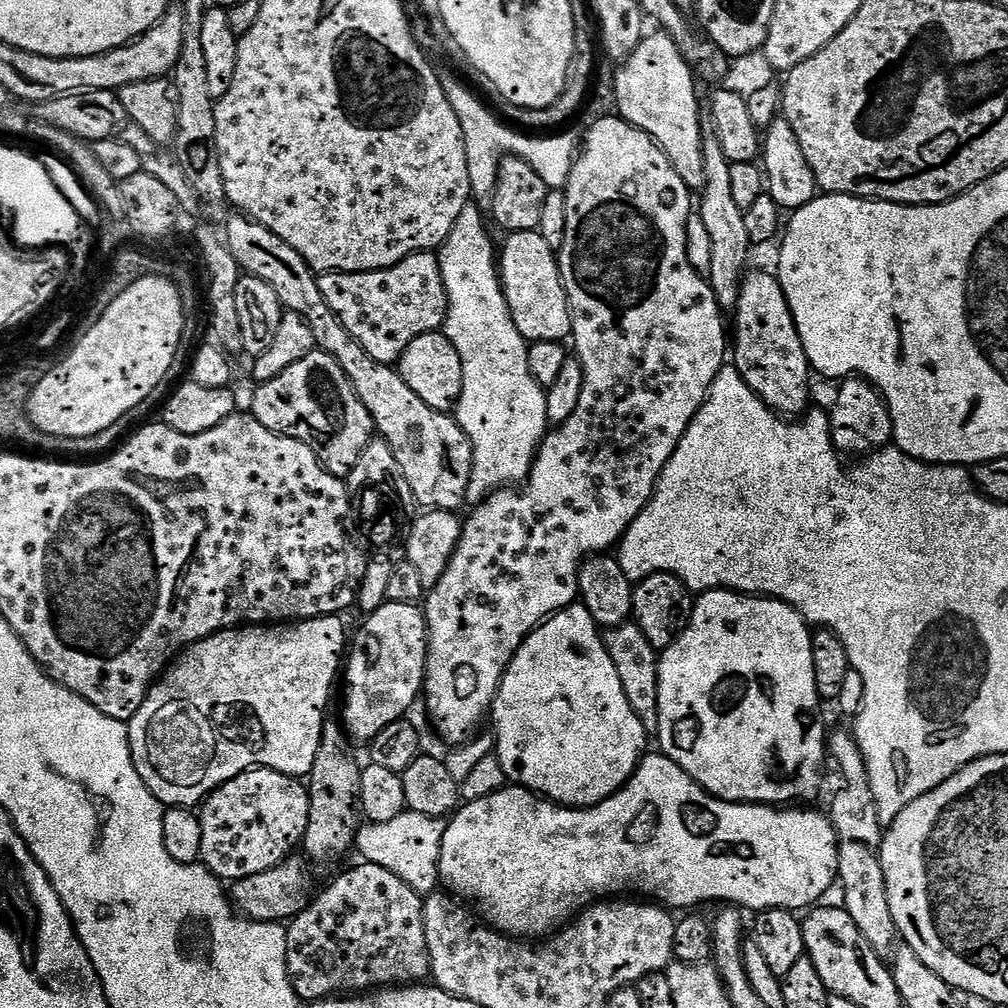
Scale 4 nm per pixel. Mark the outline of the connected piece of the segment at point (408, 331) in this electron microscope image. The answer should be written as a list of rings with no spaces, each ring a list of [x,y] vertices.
[[[435,251],[416,252],[398,262],[392,268],[383,268],[377,272],[325,272],[319,277],[322,298],[338,314],[342,326],[350,330],[350,338],[374,358],[379,364],[399,365],[402,354],[414,338],[443,329],[444,319],[448,317],[448,295],[442,282],[440,258]]]

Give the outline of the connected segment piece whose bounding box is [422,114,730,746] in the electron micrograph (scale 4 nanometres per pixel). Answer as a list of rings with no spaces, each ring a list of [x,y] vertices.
[[[611,115],[594,121],[589,126],[584,140],[582,136],[582,151],[577,155],[568,183],[563,189],[566,198],[566,238],[558,249],[558,259],[560,276],[564,280],[568,304],[572,308],[571,339],[576,340],[574,356],[584,371],[584,385],[582,398],[578,398],[578,410],[574,410],[567,422],[553,427],[545,435],[540,449],[536,452],[532,472],[522,486],[509,486],[500,489],[499,492],[493,492],[471,509],[468,520],[466,516],[463,521],[464,529],[450,558],[450,566],[446,566],[446,574],[442,574],[438,586],[431,588],[422,604],[428,627],[428,661],[424,671],[422,700],[423,703],[428,703],[428,712],[436,723],[436,732],[448,746],[465,744],[477,735],[481,727],[480,719],[489,715],[502,678],[522,642],[548,617],[577,603],[580,595],[580,565],[589,557],[615,549],[624,537],[624,531],[634,522],[634,518],[638,518],[638,514],[642,514],[644,507],[652,501],[652,495],[656,493],[656,483],[660,481],[666,462],[670,462],[678,442],[684,437],[690,422],[704,404],[718,370],[726,364],[724,351],[727,348],[729,351],[730,340],[729,337],[728,340],[724,337],[725,313],[712,293],[712,285],[705,277],[696,273],[694,266],[690,266],[690,258],[686,258],[686,226],[689,216],[694,212],[694,200],[688,197],[691,196],[690,189],[686,182],[682,182],[682,178],[678,178],[678,170],[674,170],[670,158],[666,158],[666,154],[656,145],[655,140],[650,139],[641,128],[627,124],[619,115]]]

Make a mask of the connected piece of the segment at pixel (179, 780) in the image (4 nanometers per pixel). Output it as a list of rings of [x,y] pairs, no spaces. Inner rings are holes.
[[[339,615],[316,616],[313,620],[280,622],[275,626],[221,628],[213,636],[194,642],[177,655],[163,675],[148,689],[148,696],[128,724],[128,741],[132,747],[134,766],[142,782],[146,782],[146,786],[160,799],[161,804],[174,808],[192,808],[207,800],[211,792],[215,792],[217,788],[230,782],[238,774],[250,772],[253,768],[269,768],[297,778],[307,777],[314,766],[314,758],[318,758],[318,746],[322,738],[324,721],[329,715],[328,699],[332,696],[332,687],[335,684],[337,687],[338,673],[346,656],[346,636],[344,640],[344,624],[340,620],[343,619]]]

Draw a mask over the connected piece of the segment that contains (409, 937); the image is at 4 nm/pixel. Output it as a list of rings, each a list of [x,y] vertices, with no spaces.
[[[360,862],[314,900],[287,925],[288,977],[301,1001],[364,994],[389,986],[416,986],[429,979],[432,967],[426,946],[424,900],[398,874]]]

